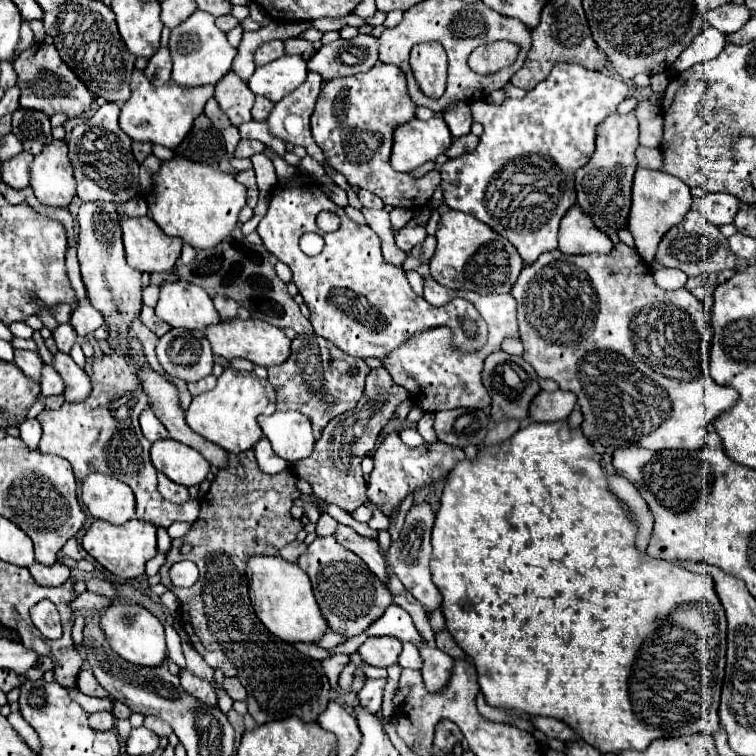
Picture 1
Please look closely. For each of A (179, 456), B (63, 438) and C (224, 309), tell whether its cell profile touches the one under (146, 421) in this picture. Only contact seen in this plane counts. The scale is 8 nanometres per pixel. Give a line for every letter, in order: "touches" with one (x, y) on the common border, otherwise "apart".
A: touches (160, 439)
B: touches (140, 426)
C: apart

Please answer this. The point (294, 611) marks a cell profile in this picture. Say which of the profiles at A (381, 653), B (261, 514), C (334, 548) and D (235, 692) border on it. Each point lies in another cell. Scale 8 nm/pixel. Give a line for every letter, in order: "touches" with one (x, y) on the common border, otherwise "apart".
A: apart
B: touches (251, 602)
C: touches (313, 594)
D: apart

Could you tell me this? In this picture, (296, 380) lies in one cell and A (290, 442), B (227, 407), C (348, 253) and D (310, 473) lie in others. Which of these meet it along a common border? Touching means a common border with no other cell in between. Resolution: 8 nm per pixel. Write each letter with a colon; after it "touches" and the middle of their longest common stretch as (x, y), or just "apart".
A: touches (301, 413)
B: touches (275, 393)
C: touches (337, 346)
D: touches (353, 406)

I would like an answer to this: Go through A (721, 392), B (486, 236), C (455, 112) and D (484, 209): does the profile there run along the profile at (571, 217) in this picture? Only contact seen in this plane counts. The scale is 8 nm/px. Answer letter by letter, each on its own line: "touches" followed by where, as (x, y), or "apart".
A: touches (585, 253)
B: apart
C: apart
D: touches (559, 224)

